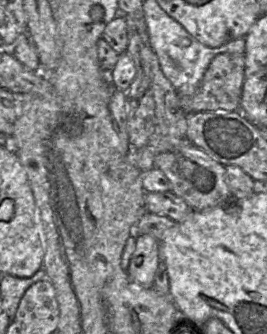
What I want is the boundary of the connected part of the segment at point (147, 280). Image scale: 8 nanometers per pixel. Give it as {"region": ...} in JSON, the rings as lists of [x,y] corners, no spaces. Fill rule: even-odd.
{"region":[[[137,234],[136,247],[127,270],[129,279],[143,288],[153,288],[158,265],[158,239],[149,234]]]}

